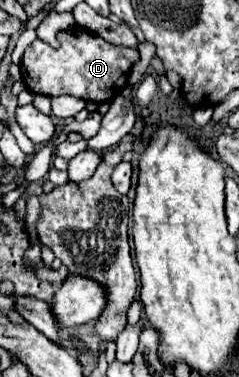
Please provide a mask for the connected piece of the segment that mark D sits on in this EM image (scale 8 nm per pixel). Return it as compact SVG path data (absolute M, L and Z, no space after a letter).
M78 26L58 32L58 42L60 46L52 48L42 40L34 40L22 56L22 78L26 88L30 88L34 94L68 94L92 102L110 102L124 90L128 82L128 72L140 58L138 50L114 46L102 40L98 34Z

